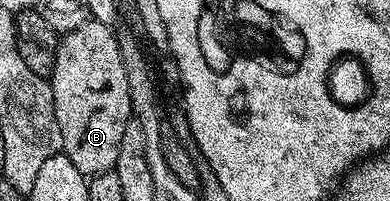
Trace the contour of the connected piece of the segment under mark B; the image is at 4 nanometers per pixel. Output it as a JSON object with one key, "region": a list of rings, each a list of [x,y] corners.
{"region":[[[90,20],[62,34],[49,78],[53,91],[53,111],[61,127],[62,152],[66,153],[73,167],[77,167],[77,171],[81,171],[88,179],[114,170],[117,151],[121,151],[121,135],[125,135],[125,127],[133,120],[129,103],[129,77],[125,75],[125,63],[121,59],[119,37],[115,31],[112,26]]]}

